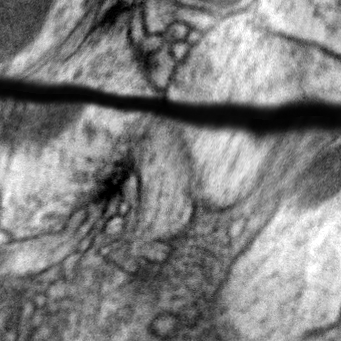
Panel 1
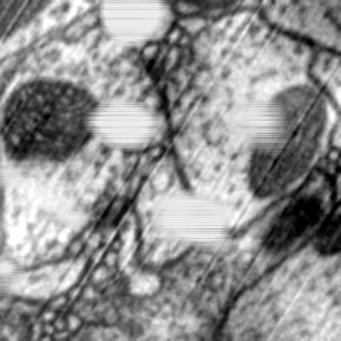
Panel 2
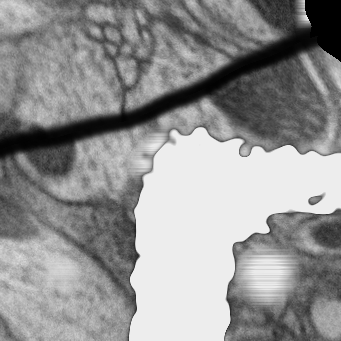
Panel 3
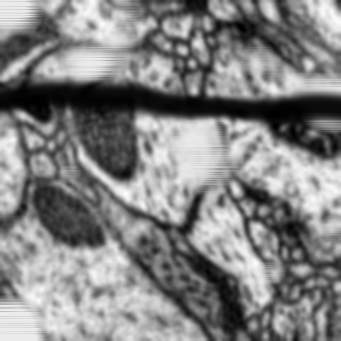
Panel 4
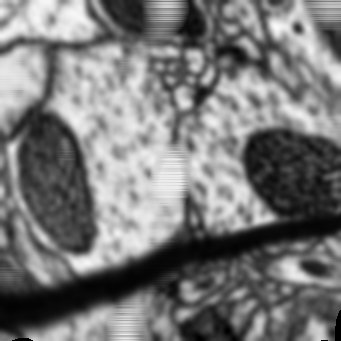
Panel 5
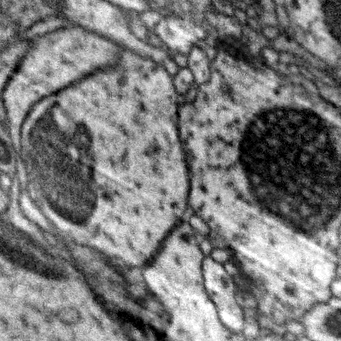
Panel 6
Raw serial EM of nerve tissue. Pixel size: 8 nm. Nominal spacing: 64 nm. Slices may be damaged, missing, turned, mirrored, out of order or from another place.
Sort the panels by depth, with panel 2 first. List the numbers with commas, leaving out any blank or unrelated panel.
2, 1, 5, 3, 4, 6

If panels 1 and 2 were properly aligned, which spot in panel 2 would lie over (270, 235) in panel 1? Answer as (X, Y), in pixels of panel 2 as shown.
(276, 277)

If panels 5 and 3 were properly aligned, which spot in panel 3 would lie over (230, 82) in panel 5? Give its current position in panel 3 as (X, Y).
(168, 51)

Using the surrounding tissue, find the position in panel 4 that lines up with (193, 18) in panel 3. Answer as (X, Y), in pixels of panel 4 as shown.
(266, 22)

